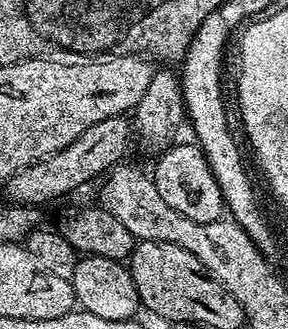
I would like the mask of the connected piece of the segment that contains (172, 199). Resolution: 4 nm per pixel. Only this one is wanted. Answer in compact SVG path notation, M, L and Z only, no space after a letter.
M174 143L158 157L161 158L157 166L151 169L151 176L159 196L167 202L167 207L179 211L179 215L187 215L187 219L195 219L195 223L222 220L226 212L225 201L221 197L219 183L215 183L215 175L211 175L211 167L198 145Z

